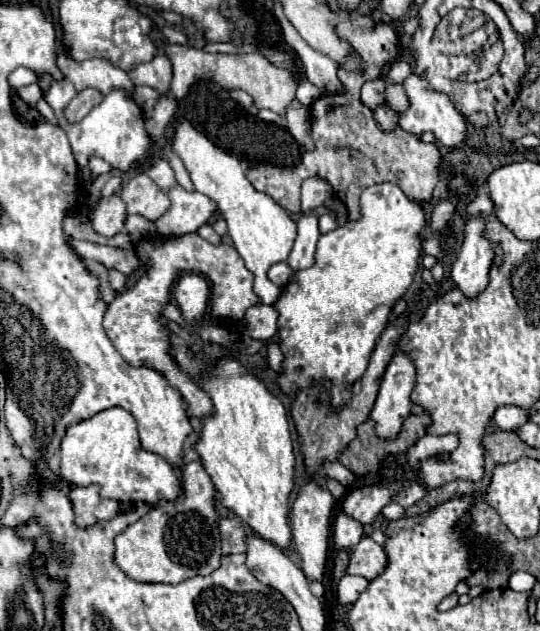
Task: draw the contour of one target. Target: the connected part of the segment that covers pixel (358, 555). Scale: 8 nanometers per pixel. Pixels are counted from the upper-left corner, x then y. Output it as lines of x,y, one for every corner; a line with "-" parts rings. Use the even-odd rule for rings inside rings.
363,537
359,545
351,551
351,561
347,567
349,575
361,575
365,579
375,579
385,571
387,555
381,545
377,545
371,537

